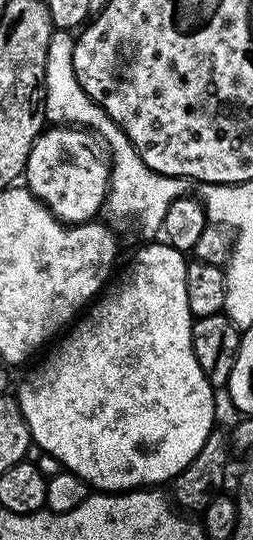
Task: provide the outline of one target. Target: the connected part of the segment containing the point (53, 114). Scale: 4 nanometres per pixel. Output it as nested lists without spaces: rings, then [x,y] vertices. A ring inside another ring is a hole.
[[[55,30],[52,40],[48,44],[48,64],[46,65],[47,119],[54,124],[77,126],[81,129],[89,130],[90,133],[98,135],[106,143],[106,149],[110,152],[110,190],[106,194],[104,214],[111,218],[111,220],[109,219],[111,223],[130,222],[133,218],[138,218],[139,228],[144,233],[150,234],[146,236],[157,235],[162,228],[164,212],[168,212],[168,204],[172,204],[172,200],[183,197],[187,193],[187,179],[164,176],[163,174],[157,174],[152,168],[148,168],[148,164],[144,164],[144,160],[140,160],[140,156],[136,152],[134,145],[128,140],[128,136],[106,115],[104,108],[97,106],[88,96],[88,92],[84,92],[84,88],[80,88],[80,84],[76,80],[74,65],[72,64],[75,41],[75,35],[71,31]]]

